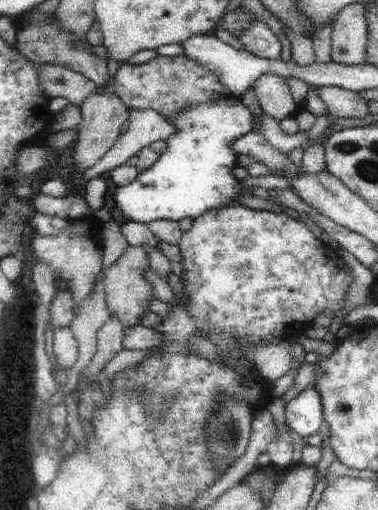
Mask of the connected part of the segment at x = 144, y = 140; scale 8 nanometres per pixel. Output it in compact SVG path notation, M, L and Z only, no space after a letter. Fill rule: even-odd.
M152 109L129 111L128 130L118 137L114 146L102 155L90 168L84 170L84 178L90 180L121 164L138 150L149 147L157 140L166 140L175 133L175 126Z

